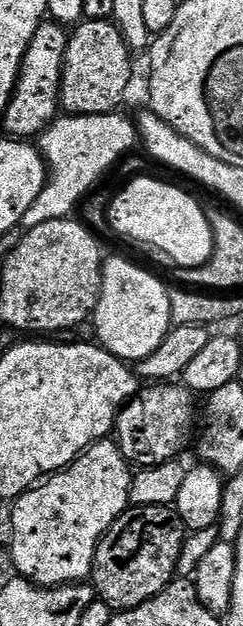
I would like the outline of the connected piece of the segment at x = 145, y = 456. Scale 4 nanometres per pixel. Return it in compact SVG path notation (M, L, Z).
M157 383L140 390L131 404L121 407L115 422L117 446L125 460L140 468L174 460L195 421L193 401L194 394L177 383Z

